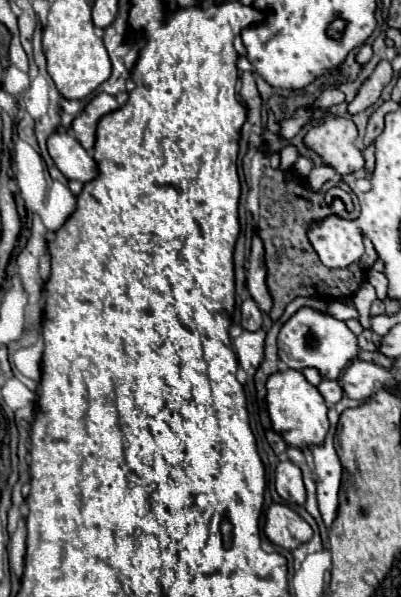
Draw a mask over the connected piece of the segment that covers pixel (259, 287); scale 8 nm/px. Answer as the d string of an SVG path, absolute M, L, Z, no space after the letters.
M254 233L252 249L250 249L250 267L248 267L248 281L246 281L250 295L258 303L262 311L270 311L272 297L266 289L266 265L264 265L264 245L258 233Z

